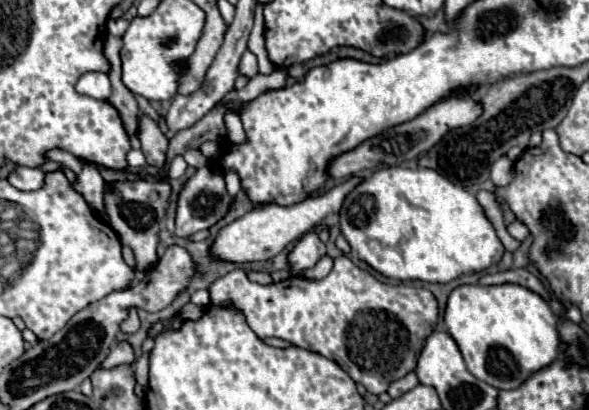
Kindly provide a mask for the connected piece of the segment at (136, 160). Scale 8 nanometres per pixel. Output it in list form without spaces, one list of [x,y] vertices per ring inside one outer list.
[[[131,149],[127,154],[128,166],[133,169],[139,169],[146,166],[146,160],[141,150]]]

